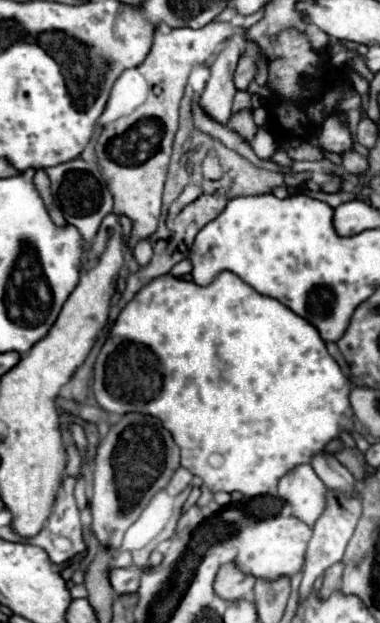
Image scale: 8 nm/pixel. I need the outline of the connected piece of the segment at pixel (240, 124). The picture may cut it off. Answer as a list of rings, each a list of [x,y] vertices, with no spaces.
[[[228,121],[228,127],[238,131],[244,139],[252,139],[256,135],[256,123],[254,121]]]

